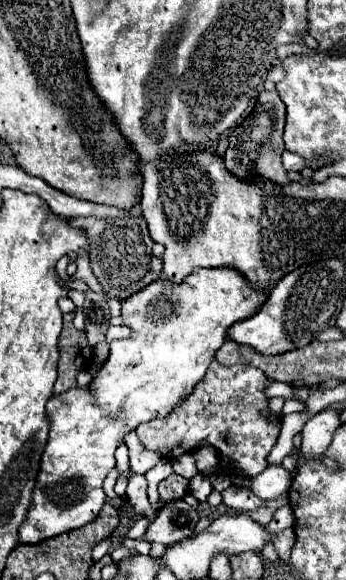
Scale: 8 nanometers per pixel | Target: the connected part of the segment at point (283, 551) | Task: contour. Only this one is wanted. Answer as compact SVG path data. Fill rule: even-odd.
M293 529L283 531L279 537L273 539L273 543L275 543L279 560L287 563L289 555L291 555L291 547L293 547L293 543L295 543L295 533L293 533Z

